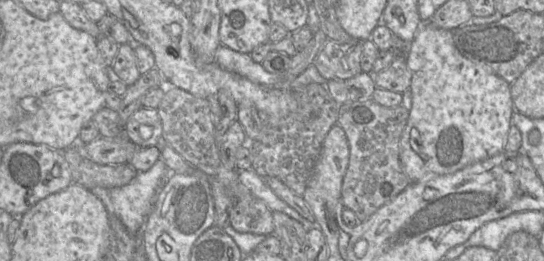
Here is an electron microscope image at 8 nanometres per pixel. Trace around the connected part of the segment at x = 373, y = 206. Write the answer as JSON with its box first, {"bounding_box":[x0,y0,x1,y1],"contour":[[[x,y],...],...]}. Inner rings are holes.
{"bounding_box":[337,99,411,222],"contour":[[[373,99],[340,105],[337,124],[345,131],[349,143],[349,163],[342,182],[342,203],[345,208],[355,213],[359,222],[367,220],[411,183],[401,165],[399,156],[400,138],[407,125],[408,117],[409,111],[402,105],[386,107]]]}

